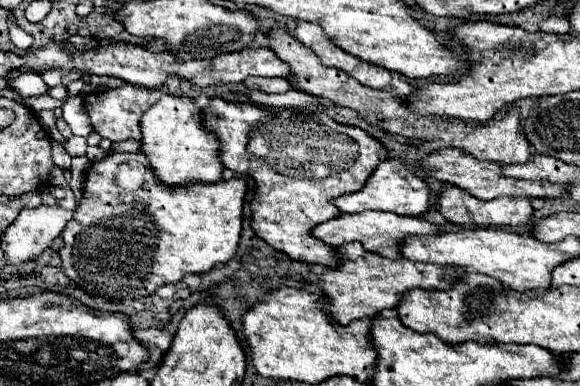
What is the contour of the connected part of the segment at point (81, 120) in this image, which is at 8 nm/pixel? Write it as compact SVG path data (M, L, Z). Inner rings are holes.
M77 95L73 99L67 99L63 103L63 119L69 123L73 135L81 135L81 137L87 137L93 127L89 125L89 117L85 113L85 105L83 105L83 99Z

